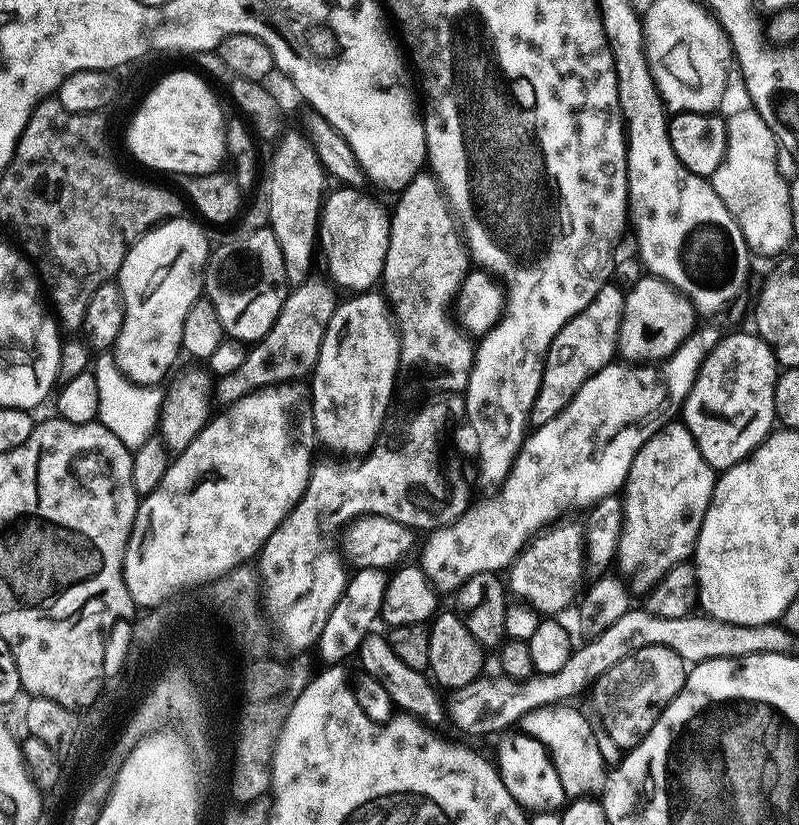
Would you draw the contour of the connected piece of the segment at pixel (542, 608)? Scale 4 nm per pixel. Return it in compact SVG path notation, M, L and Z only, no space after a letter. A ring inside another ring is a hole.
M553 523L536 533L531 540L525 544L519 556L512 561L506 572L506 588L517 601L523 602L537 614L560 614L563 608L572 604L576 591L580 588L580 579L584 576L584 554L586 558L585 529L579 524Z

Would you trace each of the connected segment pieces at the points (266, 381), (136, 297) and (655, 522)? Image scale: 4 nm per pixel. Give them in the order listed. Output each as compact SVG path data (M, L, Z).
M309 278L289 291L274 326L255 346L247 349L242 366L238 366L234 374L219 377L220 396L226 405L232 406L244 396L263 389L300 382L303 376L304 379L311 377L320 357L328 323L338 303L332 294L333 287L316 279Z
M183 216L165 220L140 236L129 248L119 268L116 283L121 290L124 320L114 345L114 362L136 384L155 387L162 382L160 380L169 372L178 354L181 355L182 329L186 316L203 291L204 267L209 263L212 245L201 228L203 225L195 219L188 219Z
M668 422L638 451L630 466L623 503L623 527L618 541L618 560L636 568L634 584L644 594L674 566L695 553L706 510L716 488L717 473L700 453L692 431L680 422Z

